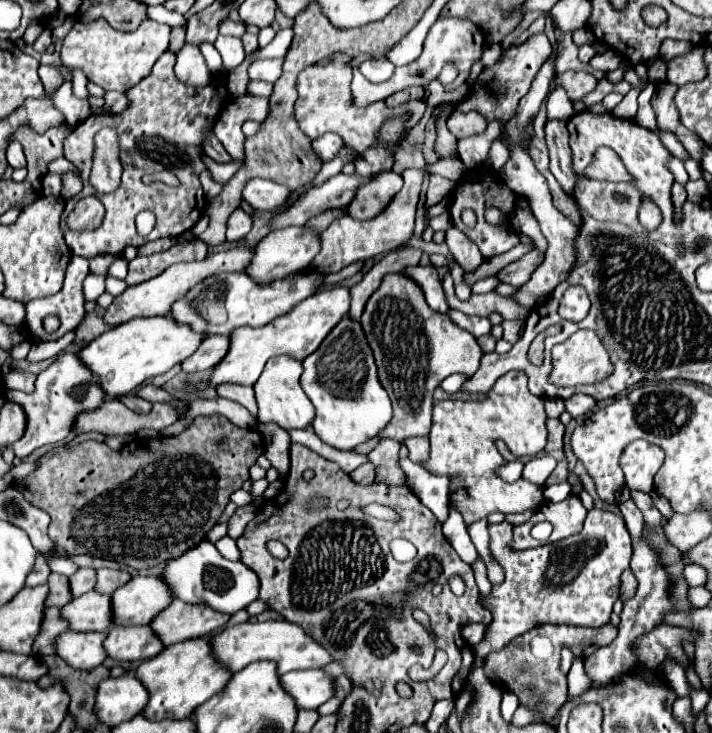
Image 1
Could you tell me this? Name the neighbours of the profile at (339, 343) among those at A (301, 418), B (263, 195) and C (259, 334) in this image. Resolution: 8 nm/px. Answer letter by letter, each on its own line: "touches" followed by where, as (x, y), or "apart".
A: touches (306, 394)
B: apart
C: touches (325, 336)

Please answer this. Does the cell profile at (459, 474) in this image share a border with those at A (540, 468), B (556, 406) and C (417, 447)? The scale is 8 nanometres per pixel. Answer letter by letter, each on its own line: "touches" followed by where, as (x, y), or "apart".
A: touches (529, 482)
B: touches (544, 409)
C: touches (429, 449)

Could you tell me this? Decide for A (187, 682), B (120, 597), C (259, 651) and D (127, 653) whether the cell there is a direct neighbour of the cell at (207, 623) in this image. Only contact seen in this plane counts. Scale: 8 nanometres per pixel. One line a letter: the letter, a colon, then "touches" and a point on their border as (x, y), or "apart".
A: touches (186, 640)
B: touches (160, 611)
C: touches (217, 630)
D: touches (156, 635)

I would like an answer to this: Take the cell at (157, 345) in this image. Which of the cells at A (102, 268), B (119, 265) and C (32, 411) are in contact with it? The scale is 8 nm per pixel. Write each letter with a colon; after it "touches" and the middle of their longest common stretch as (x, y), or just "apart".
A: apart
B: apart
C: touches (91, 373)

